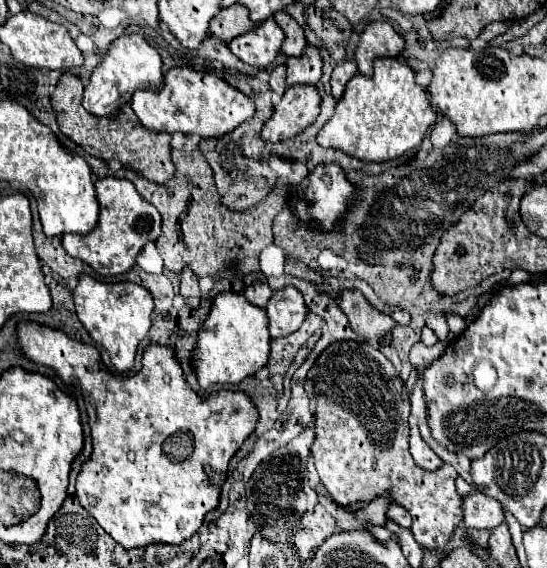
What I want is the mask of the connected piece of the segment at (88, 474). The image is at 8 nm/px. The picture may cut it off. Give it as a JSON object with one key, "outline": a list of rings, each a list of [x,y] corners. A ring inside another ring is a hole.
{"outline":[[[20,321],[16,327],[16,345],[22,355],[38,365],[50,367],[60,379],[76,379],[92,429],[92,455],[82,465],[76,481],[80,505],[100,523],[100,527],[124,549],[150,543],[180,545],[202,525],[204,515],[218,505],[222,483],[226,479],[230,457],[254,431],[258,413],[250,397],[242,391],[218,391],[208,401],[196,397],[186,385],[174,351],[162,345],[150,345],[142,357],[142,369],[132,377],[114,377],[100,361],[94,345],[80,343],[52,327],[40,327],[36,321]]]}

